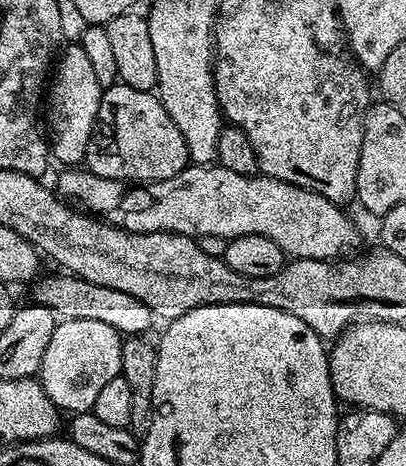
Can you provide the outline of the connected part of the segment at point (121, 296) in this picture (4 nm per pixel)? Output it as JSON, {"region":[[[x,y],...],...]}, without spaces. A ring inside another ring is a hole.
{"region":[[[69,272],[57,273],[50,274],[47,278],[39,277],[29,287],[30,294],[34,297],[31,298],[33,305],[52,308],[55,315],[62,320],[100,320],[104,324],[112,324],[112,328],[116,328],[116,332],[123,336],[145,335],[145,330],[150,325],[155,325],[154,313],[144,304],[140,304],[136,296],[128,296],[128,292],[116,292],[116,288],[104,288],[104,284],[92,284]]]}

